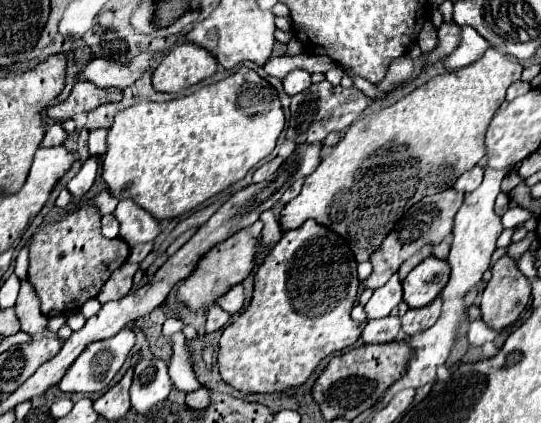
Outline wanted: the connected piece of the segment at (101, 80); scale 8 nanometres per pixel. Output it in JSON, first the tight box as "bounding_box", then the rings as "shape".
{"bounding_box":[78,54,158,90],"shape":[[[150,54],[136,56],[130,62],[130,66],[120,66],[118,62],[108,62],[104,58],[98,58],[98,62],[90,60],[78,72],[78,80],[94,82],[98,88],[120,88],[120,90],[124,90],[126,86],[136,82],[136,78],[140,78],[144,70],[154,68],[156,62],[158,62],[158,56],[150,56]]]}

